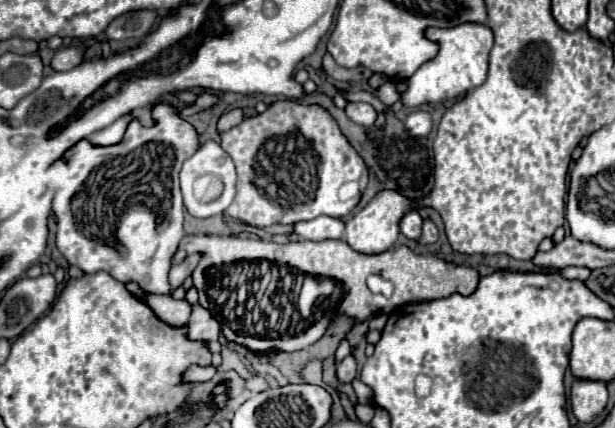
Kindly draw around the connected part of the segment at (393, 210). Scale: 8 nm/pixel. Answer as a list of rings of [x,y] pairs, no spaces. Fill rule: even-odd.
[[[381,191],[375,195],[375,199],[363,207],[363,211],[355,213],[345,227],[345,239],[347,243],[359,251],[359,253],[369,253],[369,255],[377,255],[387,251],[389,247],[393,247],[393,243],[399,237],[399,221],[401,221],[401,213],[405,213],[405,205],[403,205],[403,197],[395,191]]]

